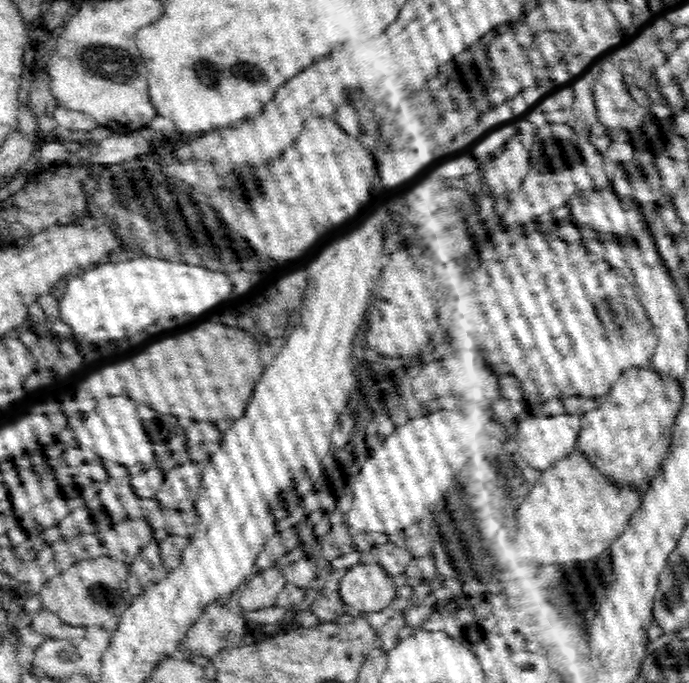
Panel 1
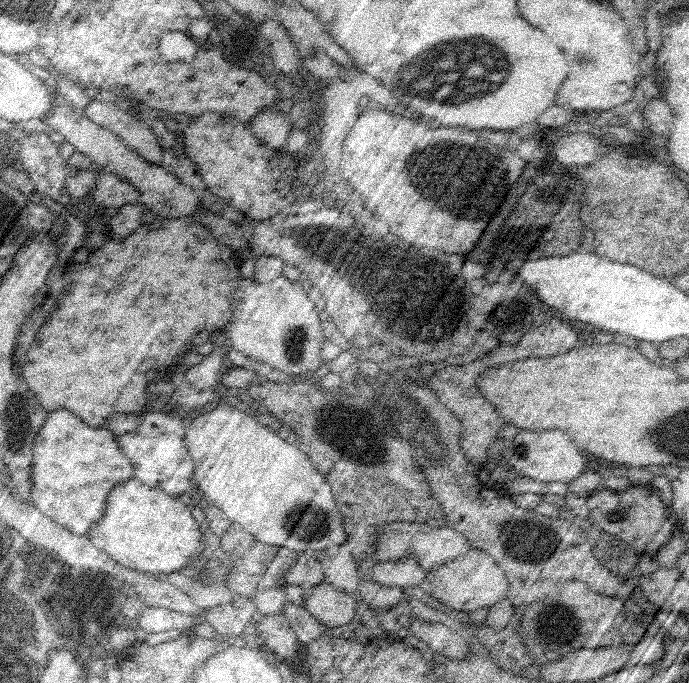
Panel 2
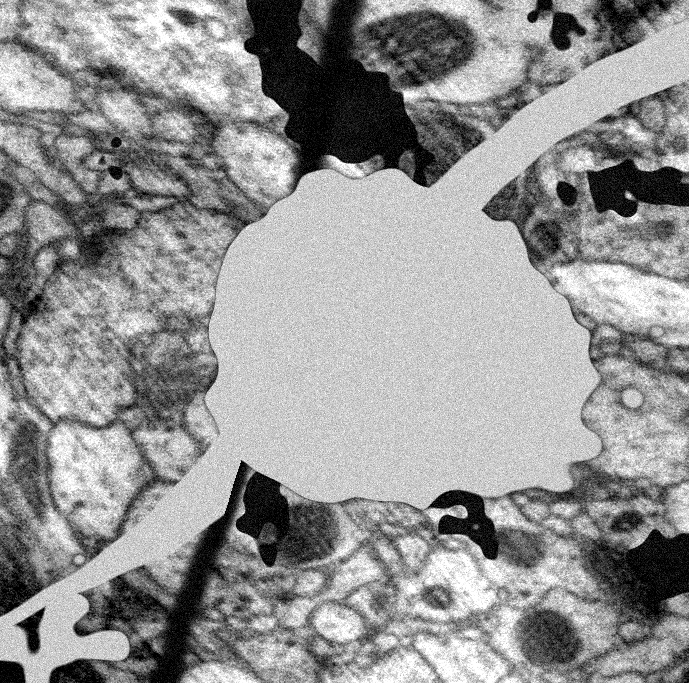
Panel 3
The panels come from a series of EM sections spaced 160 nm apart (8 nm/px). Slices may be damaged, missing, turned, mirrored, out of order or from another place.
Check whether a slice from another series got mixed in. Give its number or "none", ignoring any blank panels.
none

